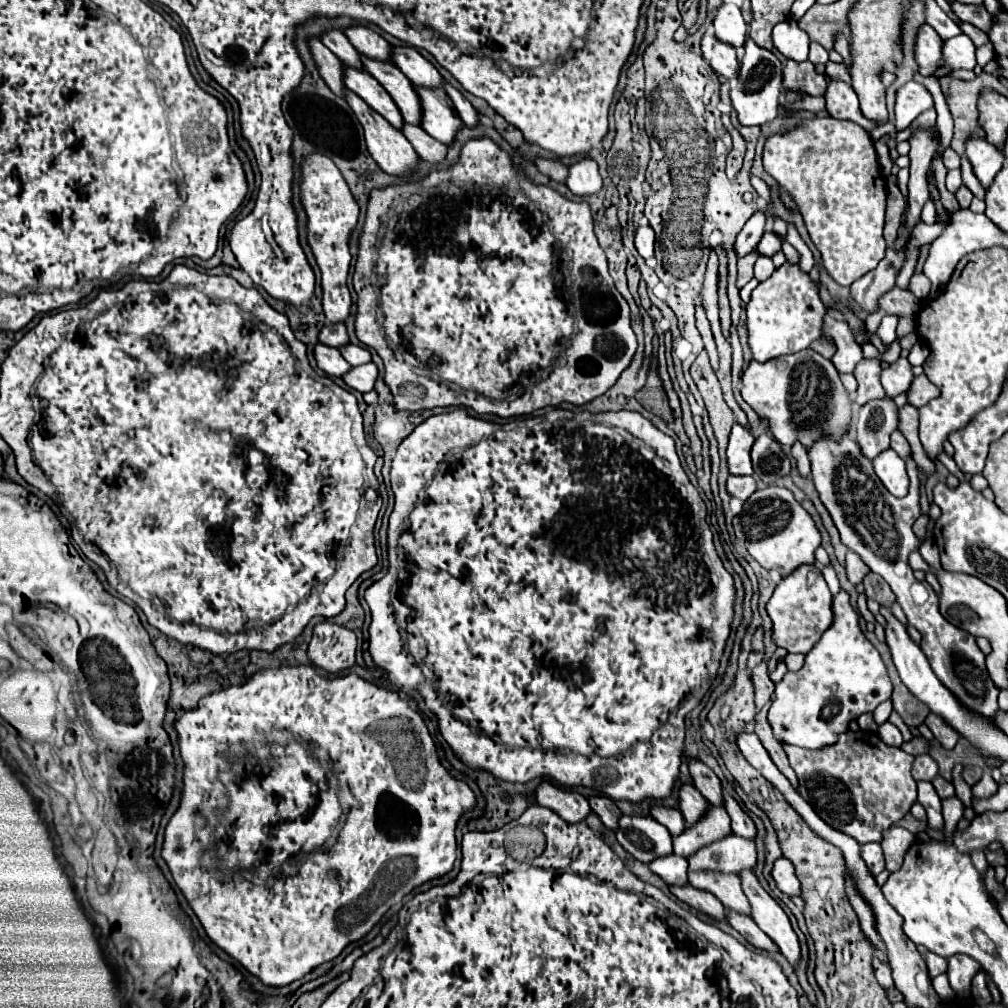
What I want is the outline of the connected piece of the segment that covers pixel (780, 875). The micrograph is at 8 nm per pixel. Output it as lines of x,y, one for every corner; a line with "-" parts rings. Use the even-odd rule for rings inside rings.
779,858
773,866
773,878
777,888
787,894
787,896
801,896
801,882
795,876
795,868
793,864
789,864
789,860

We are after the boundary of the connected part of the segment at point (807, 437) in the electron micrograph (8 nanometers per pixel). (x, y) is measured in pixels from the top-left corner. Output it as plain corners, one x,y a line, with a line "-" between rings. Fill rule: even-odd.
811,348
779,356
777,360
769,360
765,364
757,364
757,360
751,360
741,376
741,396
761,418
769,420
771,434
783,446
791,446
795,440
801,440
809,448
819,436
841,436
851,422
851,400
839,380
837,368
831,360
823,358

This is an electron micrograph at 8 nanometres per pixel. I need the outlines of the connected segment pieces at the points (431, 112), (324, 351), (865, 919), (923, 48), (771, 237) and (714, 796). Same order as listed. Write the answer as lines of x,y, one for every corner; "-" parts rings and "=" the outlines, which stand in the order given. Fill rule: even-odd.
421,86
415,88
419,92
421,106
423,106
421,128
435,140
443,142
445,146
451,146
455,142
457,132
461,132
463,122
457,116
447,92
443,88
435,88
435,90
421,88
=
325,344
315,346
315,360
317,360
317,366
329,376
343,376
351,368
343,360
343,356
337,348
331,348
331,346
325,346
=
847,876
847,896
849,896
851,904
853,904
853,910
857,912
859,920
861,920
861,928
863,928
865,936
869,936
869,940
875,944
875,948
879,948
881,938
879,938
879,934
875,932
875,918
873,918
873,912
871,912
871,908
865,904
865,900
853,890
849,876
=
929,24
921,26
915,46
915,60
923,76
931,75
937,70
937,64
941,60
941,46
943,46
943,38
937,36
937,30
929,28
=
767,230
761,238
761,242
757,244
757,252
765,254
765,256
773,256
777,250
781,250
783,238
779,234
775,234
773,230
=
699,760
689,762
689,770
691,770
691,776
693,776
695,788
707,798
707,802
709,804
721,804
721,800
723,800
721,780
715,776
715,772

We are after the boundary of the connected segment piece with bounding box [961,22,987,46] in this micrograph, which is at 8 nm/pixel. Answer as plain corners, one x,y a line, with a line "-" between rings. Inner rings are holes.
963,22
963,24
961,24
961,30
963,30
963,34
967,34
967,36
973,40
975,46
983,46
983,44
987,44
987,34
985,34
983,30
979,30
977,26

